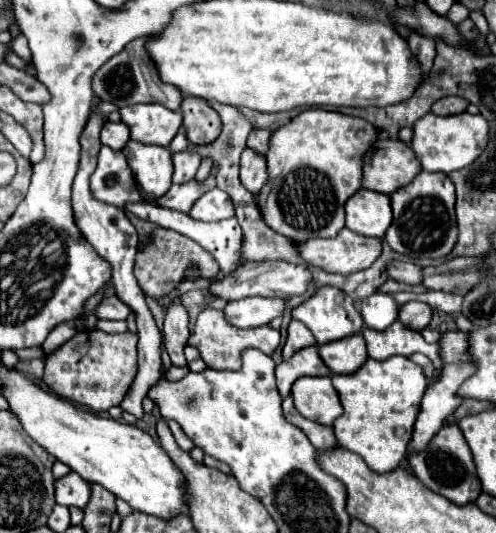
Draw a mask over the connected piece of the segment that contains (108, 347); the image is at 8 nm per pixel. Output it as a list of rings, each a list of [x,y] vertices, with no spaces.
[[[81,330],[45,358],[43,382],[61,398],[77,402],[93,412],[119,406],[137,374],[137,334],[107,334]]]

